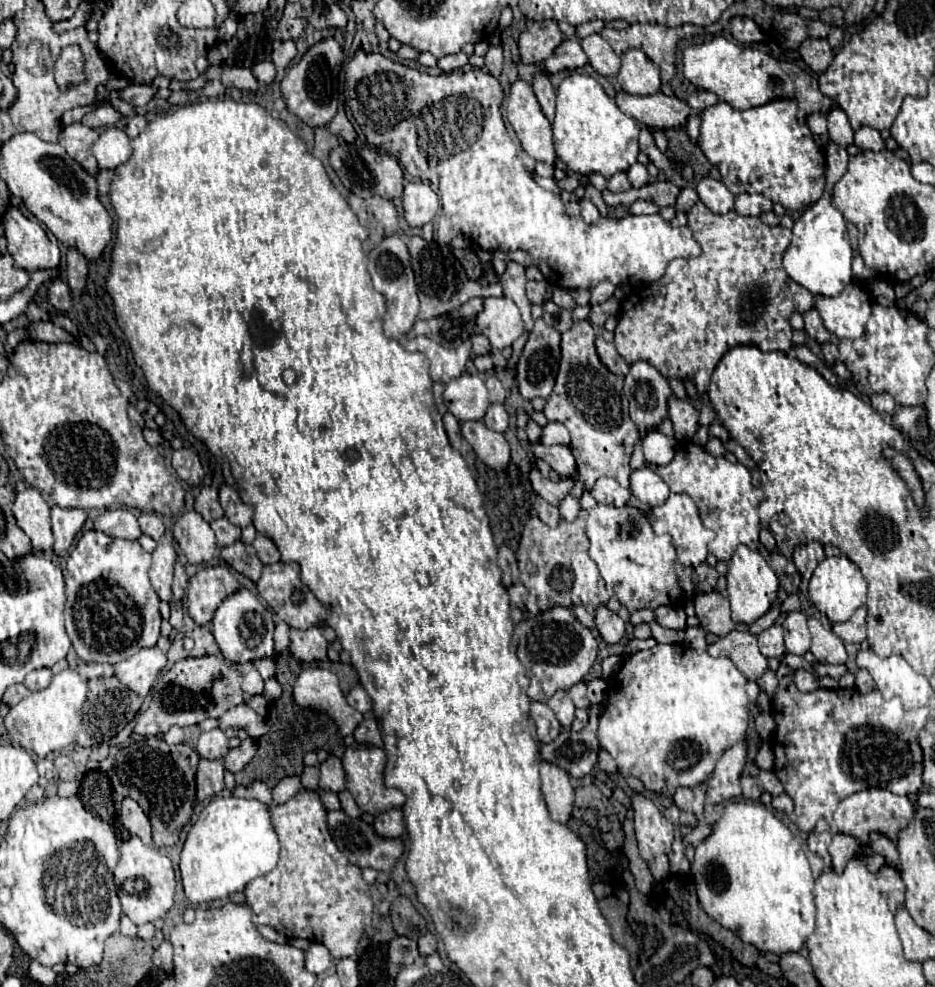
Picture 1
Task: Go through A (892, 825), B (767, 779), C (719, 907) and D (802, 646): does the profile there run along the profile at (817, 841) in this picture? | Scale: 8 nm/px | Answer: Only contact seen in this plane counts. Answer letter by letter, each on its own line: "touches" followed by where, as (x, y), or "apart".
A: touches (829, 829)
B: apart
C: touches (811, 850)
D: apart

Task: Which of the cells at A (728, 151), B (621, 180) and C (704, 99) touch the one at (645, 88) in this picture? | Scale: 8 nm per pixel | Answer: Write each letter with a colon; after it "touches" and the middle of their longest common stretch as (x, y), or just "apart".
A: apart
B: apart
C: apart

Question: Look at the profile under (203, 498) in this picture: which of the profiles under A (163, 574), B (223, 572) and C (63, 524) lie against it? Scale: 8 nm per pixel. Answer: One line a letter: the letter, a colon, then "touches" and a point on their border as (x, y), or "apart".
A: apart
B: apart
C: apart

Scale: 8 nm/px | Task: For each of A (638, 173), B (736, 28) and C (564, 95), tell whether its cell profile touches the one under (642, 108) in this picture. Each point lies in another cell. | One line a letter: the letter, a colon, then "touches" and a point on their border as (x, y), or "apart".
A: apart
B: apart
C: touches (624, 112)

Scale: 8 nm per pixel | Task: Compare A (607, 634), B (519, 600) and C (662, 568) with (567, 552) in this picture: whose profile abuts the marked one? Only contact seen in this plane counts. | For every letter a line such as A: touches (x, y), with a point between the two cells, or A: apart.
A: touches (597, 607)
B: touches (528, 594)
C: touches (589, 553)

